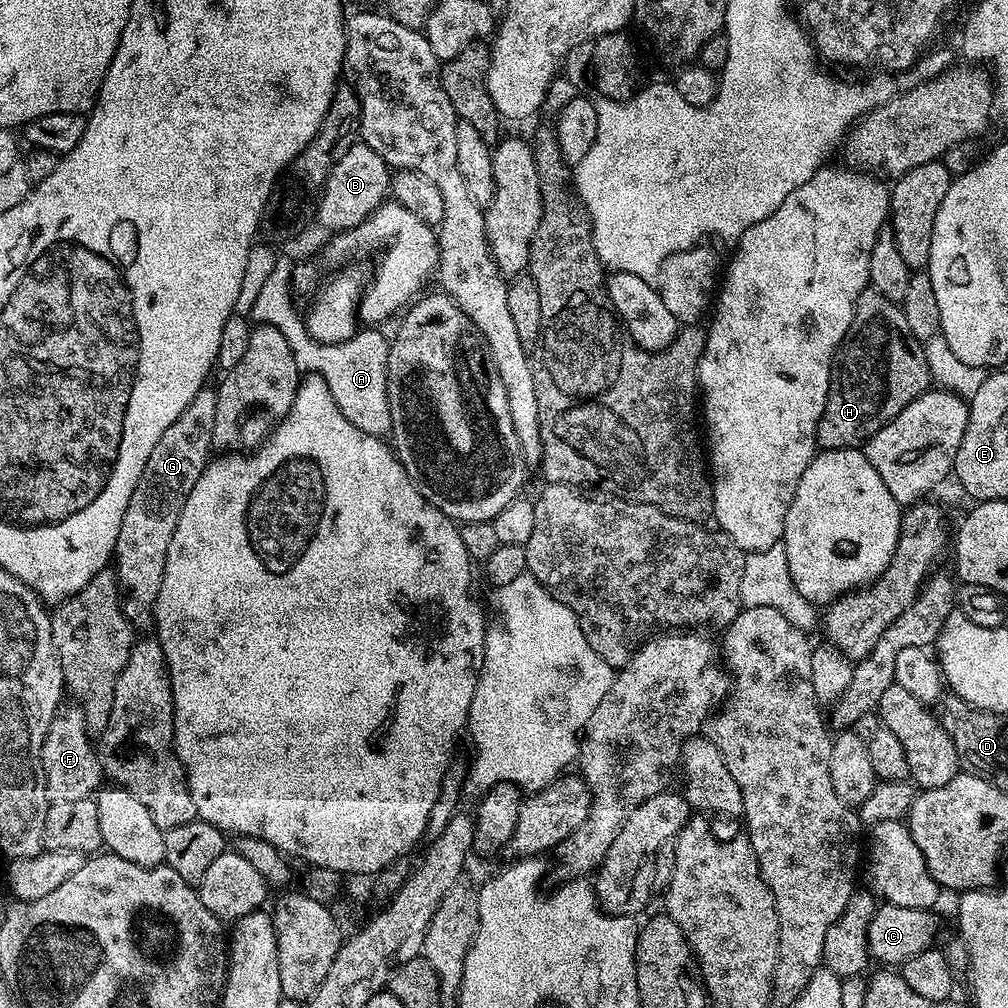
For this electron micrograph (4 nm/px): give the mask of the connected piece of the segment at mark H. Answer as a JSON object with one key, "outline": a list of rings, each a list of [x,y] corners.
{"outline":[[[869,286],[858,298],[856,316],[850,322],[850,330],[844,335],[840,350],[832,361],[832,381],[824,413],[818,422],[816,443],[824,450],[863,445],[878,430],[882,430],[882,426],[889,424],[903,408],[910,406],[910,402],[914,402],[920,393],[929,391],[929,388],[930,377],[924,349],[921,341],[916,340],[905,326],[904,311],[897,301],[878,294],[875,288]]]}

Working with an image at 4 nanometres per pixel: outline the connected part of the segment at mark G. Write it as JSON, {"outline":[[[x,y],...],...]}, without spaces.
{"outline":[[[205,386],[194,398],[194,402],[190,402],[190,406],[186,406],[186,410],[182,410],[182,414],[178,418],[174,418],[174,422],[170,422],[170,426],[166,426],[166,430],[162,434],[162,438],[158,438],[158,442],[154,446],[154,450],[150,450],[150,458],[146,458],[146,466],[142,470],[142,478],[138,478],[138,486],[134,486],[134,494],[130,494],[130,502],[126,506],[126,514],[122,514],[122,530],[118,530],[118,542],[114,553],[114,571],[116,579],[120,581],[120,587],[127,593],[126,599],[123,601],[124,616],[129,622],[137,622],[136,620],[151,621],[154,616],[153,608],[158,598],[158,590],[162,586],[162,578],[164,577],[164,563],[166,562],[166,554],[170,550],[170,538],[174,538],[174,526],[178,526],[178,514],[182,514],[182,506],[186,502],[186,498],[190,494],[190,490],[194,490],[194,482],[198,482],[198,478],[204,473],[204,468],[208,465],[210,453],[213,451],[214,445],[212,435],[214,434],[214,410],[216,409],[216,388]]]}

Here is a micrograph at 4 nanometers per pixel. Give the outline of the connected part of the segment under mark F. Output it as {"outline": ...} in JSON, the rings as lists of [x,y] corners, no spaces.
{"outline":[[[79,706],[71,707],[65,707],[62,714],[52,719],[50,730],[42,742],[40,761],[46,778],[48,794],[53,801],[87,800],[95,797],[102,784],[102,769],[97,745],[93,737],[88,734],[86,718],[82,710]]]}

